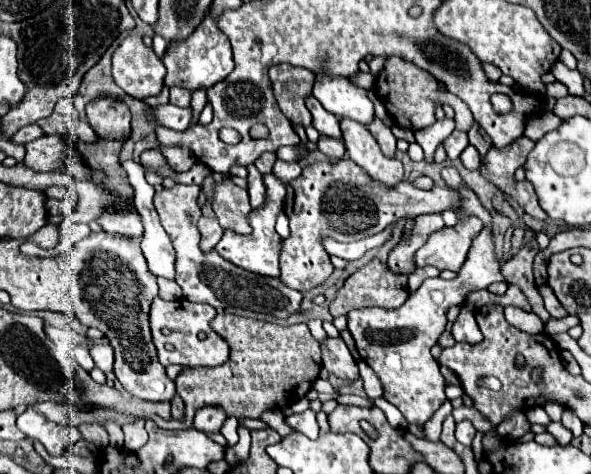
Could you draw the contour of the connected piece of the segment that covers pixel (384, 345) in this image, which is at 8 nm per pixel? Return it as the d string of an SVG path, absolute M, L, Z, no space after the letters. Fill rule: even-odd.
M443 168L441 170L443 180L459 188L463 196L463 210L459 210L459 216L479 216L485 224L481 234L475 238L469 256L465 264L461 266L461 272L453 280L445 280L445 286L441 286L441 278L427 278L417 292L413 292L407 302L395 310L387 308L361 308L351 310L347 314L347 328L355 338L357 352L361 358L375 370L383 384L383 396L399 408L399 412L405 416L409 424L423 426L447 400L445 396L445 378L439 372L439 364L431 356L431 346L437 342L437 338L443 334L447 326L447 310L455 304L463 304L467 294L479 288L487 288L491 282L503 280L499 272L499 262L493 254L493 240L491 240L491 216L481 206L479 198L475 194L465 194L467 190L461 188L463 180L455 168Z

